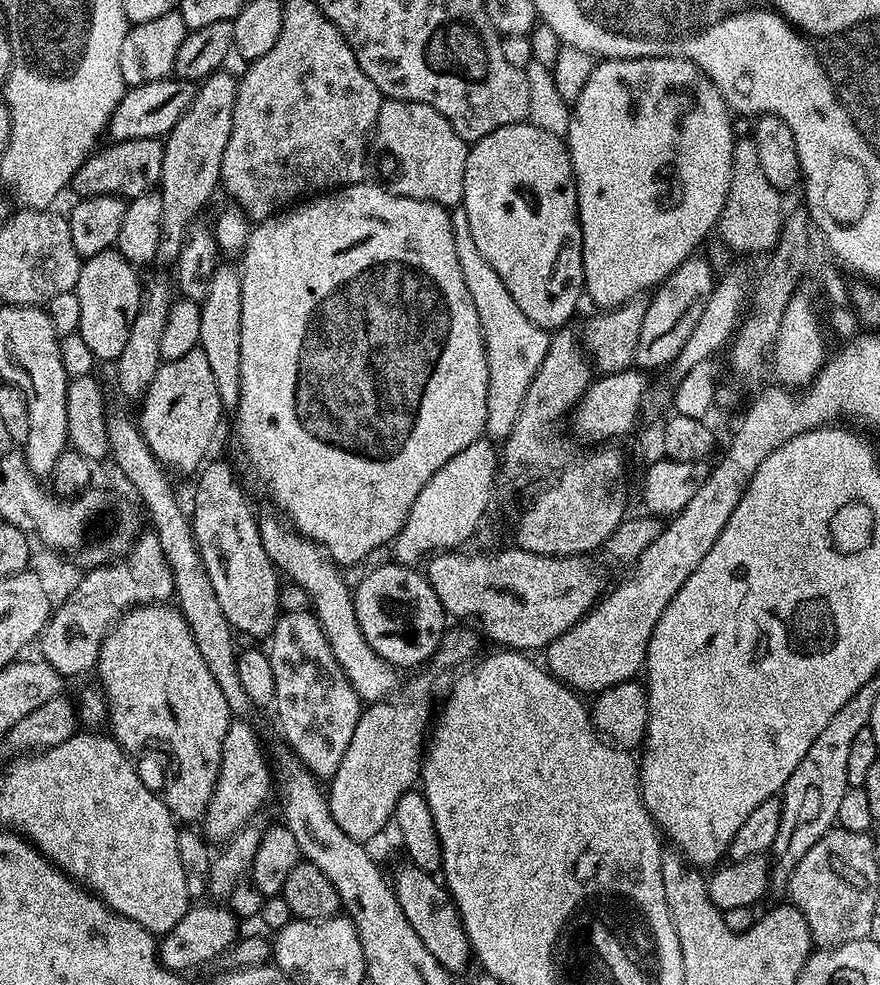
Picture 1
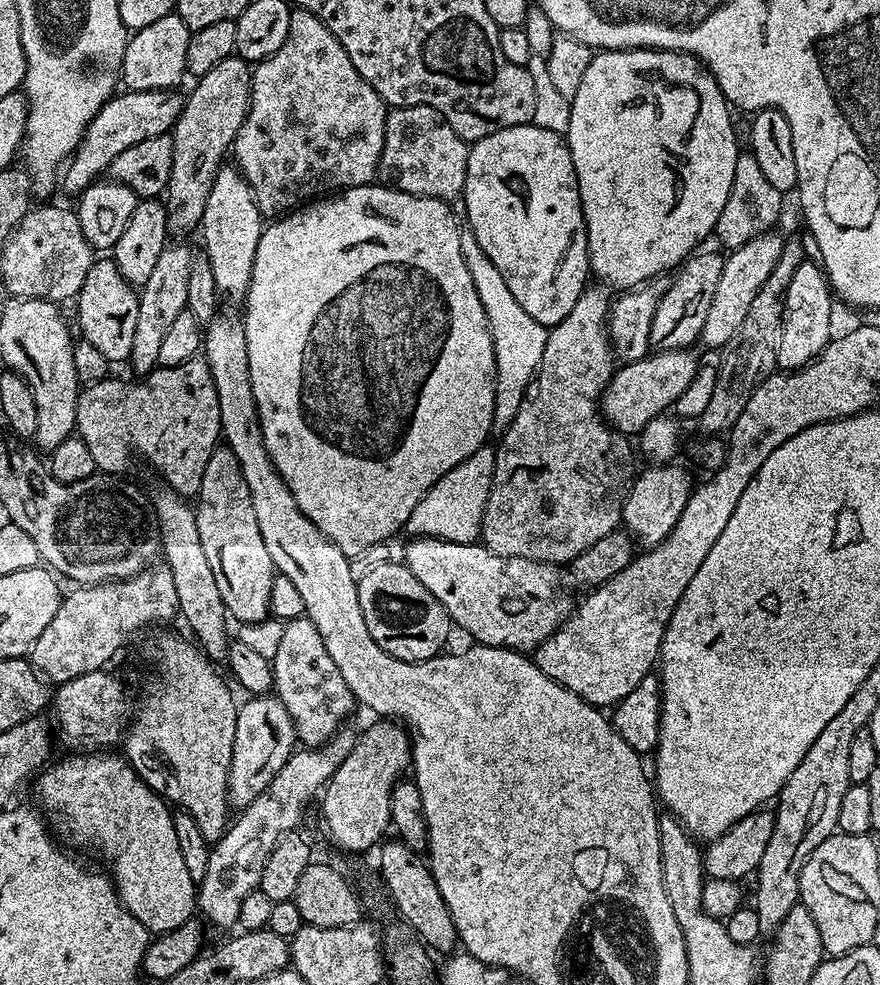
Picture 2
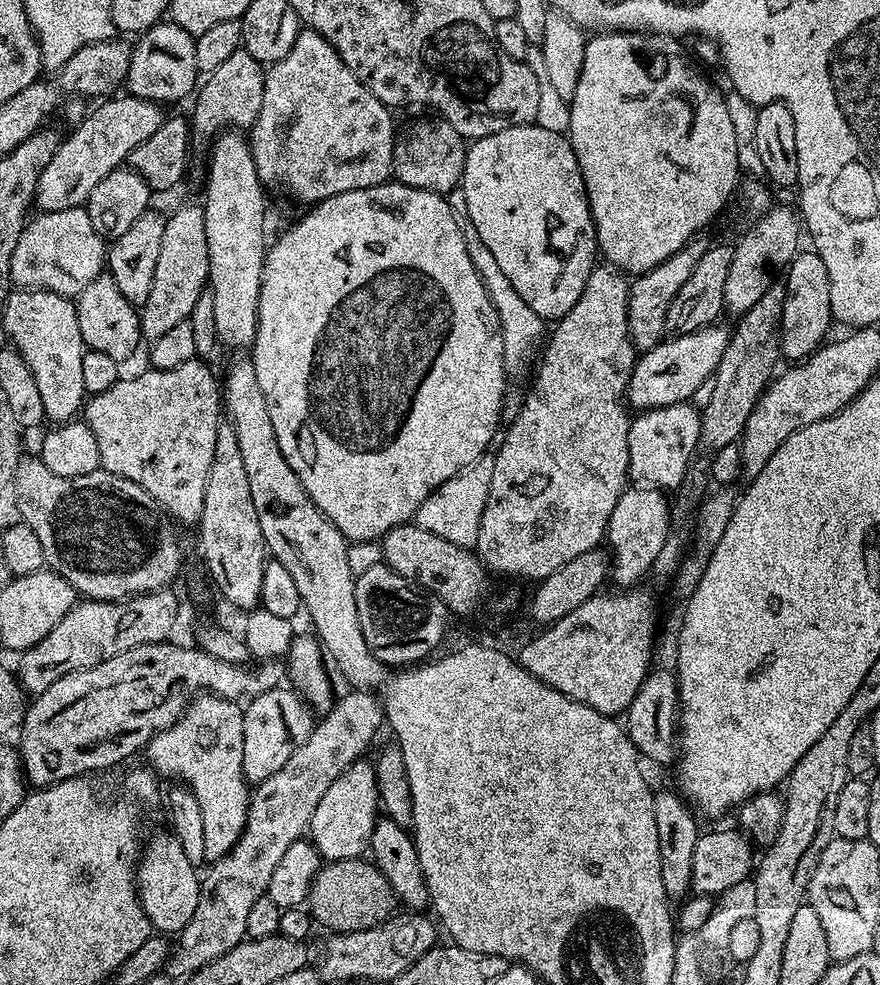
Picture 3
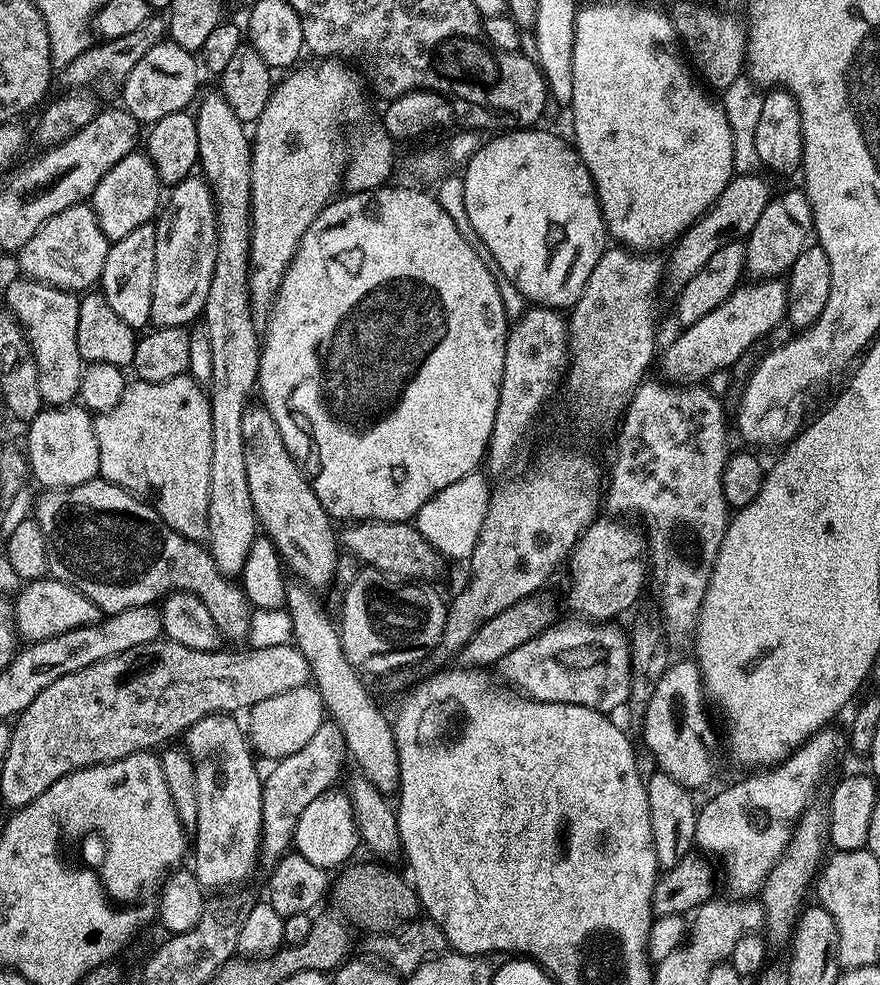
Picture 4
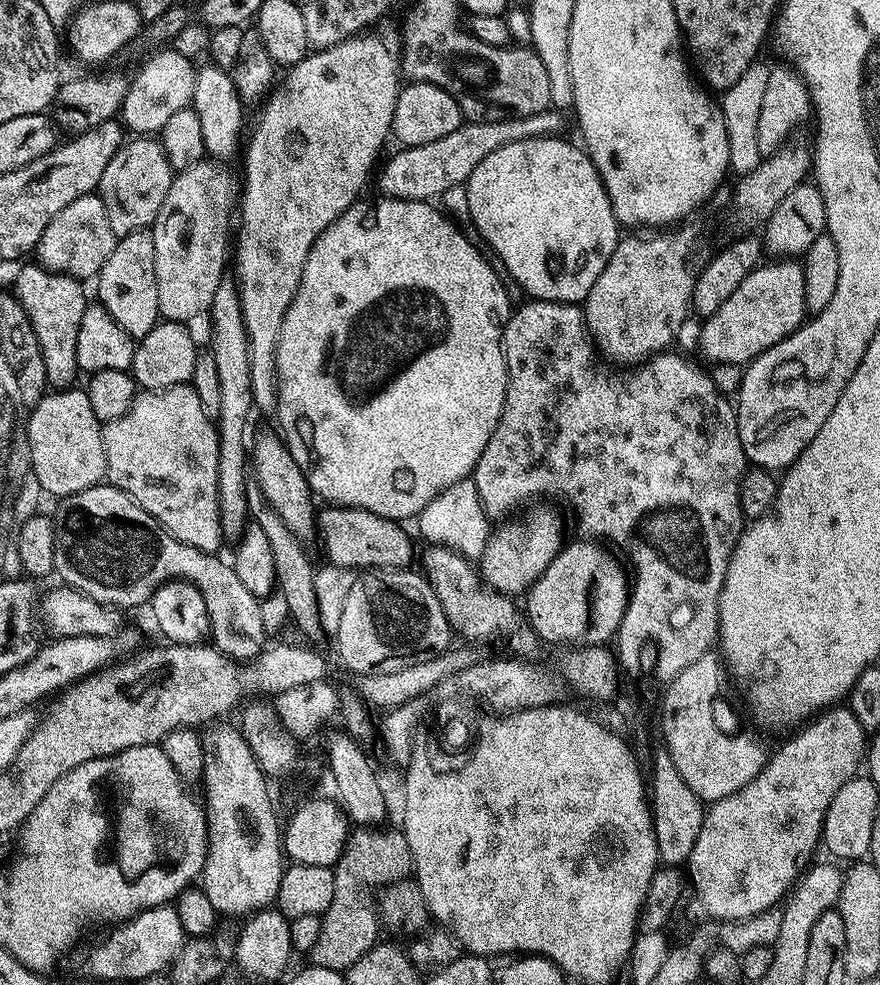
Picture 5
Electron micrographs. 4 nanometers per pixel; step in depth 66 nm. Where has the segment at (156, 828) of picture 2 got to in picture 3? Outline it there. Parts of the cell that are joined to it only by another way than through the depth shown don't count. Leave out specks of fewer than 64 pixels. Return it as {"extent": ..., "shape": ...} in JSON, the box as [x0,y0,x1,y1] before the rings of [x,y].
{"extent":[136,830,201,934],"shape":[[[164,830],[157,836],[147,837],[136,866],[136,890],[140,905],[144,907],[146,918],[153,929],[160,934],[179,934],[186,922],[194,918],[194,909],[198,906],[201,877],[197,874],[197,865],[191,864],[182,851],[178,838],[171,831]]]}

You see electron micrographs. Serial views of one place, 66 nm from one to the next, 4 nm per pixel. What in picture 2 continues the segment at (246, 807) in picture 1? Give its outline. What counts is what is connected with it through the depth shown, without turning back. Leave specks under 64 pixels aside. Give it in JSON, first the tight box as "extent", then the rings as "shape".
{"extent":[228,694,297,810],"shape":[[[275,694],[252,696],[236,709],[234,754],[228,775],[228,803],[243,810],[274,781],[275,776],[297,751],[296,724],[288,708]]]}

